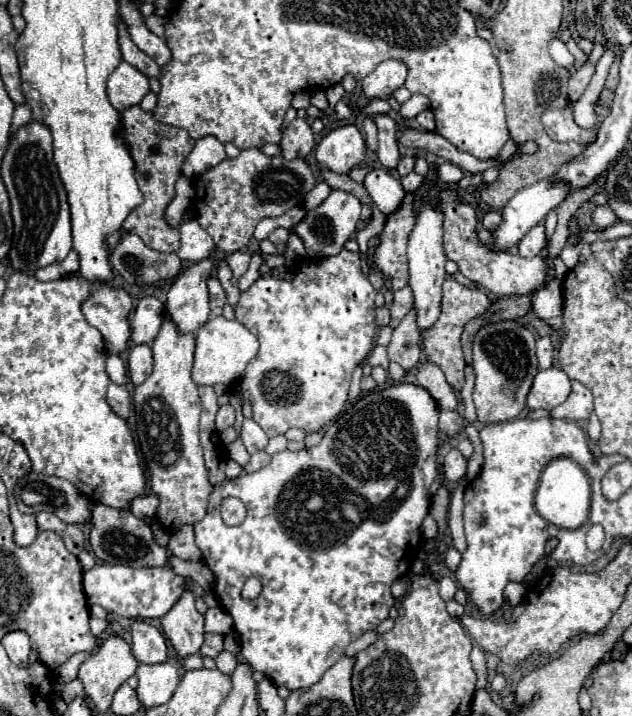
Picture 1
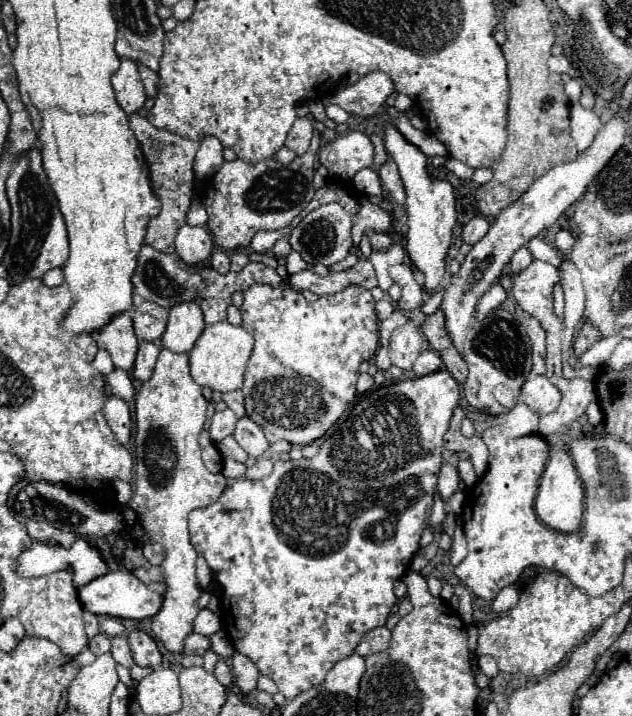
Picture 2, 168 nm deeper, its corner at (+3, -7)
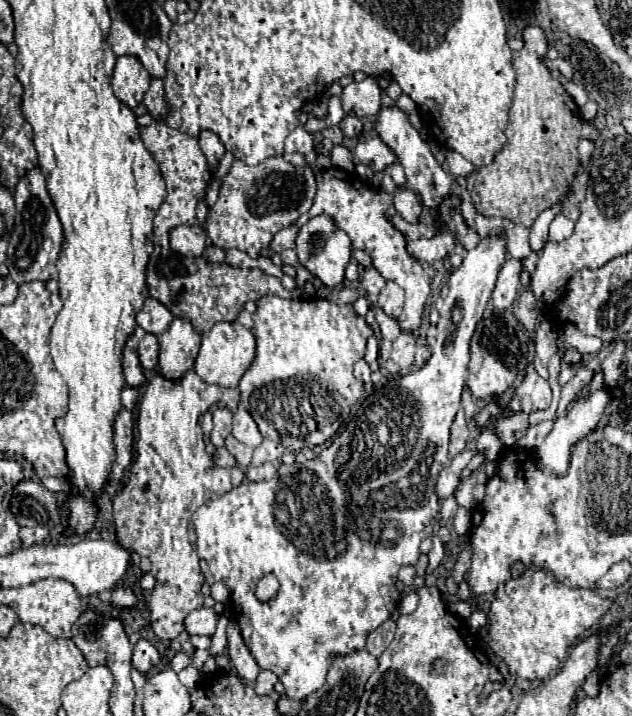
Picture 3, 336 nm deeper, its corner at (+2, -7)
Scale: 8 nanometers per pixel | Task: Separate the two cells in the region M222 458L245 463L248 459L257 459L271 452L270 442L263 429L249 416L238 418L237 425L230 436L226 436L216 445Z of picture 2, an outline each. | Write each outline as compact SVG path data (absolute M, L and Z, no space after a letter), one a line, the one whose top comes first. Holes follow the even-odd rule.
M249 416L238 418L232 436L252 459L257 459L271 452L270 442L263 433L263 429L255 424L255 421Z
M232 435L226 436L224 440L221 440L221 443L218 443L216 448L224 459L230 458L243 463L250 459L250 456L247 455L247 452L245 452L241 446L239 446L238 442L236 442Z

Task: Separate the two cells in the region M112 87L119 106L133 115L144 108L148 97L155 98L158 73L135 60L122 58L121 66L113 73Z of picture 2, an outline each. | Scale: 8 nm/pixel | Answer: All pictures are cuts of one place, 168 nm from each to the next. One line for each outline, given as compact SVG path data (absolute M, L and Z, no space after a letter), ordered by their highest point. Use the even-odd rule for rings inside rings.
M122 58L121 66L113 73L112 87L119 106L128 115L136 114L144 108L148 97L135 60Z
M138 63L138 69L147 97L154 99L158 91L158 73L140 63Z

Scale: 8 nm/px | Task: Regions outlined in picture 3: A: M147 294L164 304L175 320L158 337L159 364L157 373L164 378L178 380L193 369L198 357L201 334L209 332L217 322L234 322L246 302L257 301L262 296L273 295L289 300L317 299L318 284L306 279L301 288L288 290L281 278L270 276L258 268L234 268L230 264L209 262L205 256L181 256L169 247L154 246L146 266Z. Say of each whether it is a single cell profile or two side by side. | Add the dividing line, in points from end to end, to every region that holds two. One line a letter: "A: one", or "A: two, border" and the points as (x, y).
A: two, border (175, 317), (187, 318), (200, 334)

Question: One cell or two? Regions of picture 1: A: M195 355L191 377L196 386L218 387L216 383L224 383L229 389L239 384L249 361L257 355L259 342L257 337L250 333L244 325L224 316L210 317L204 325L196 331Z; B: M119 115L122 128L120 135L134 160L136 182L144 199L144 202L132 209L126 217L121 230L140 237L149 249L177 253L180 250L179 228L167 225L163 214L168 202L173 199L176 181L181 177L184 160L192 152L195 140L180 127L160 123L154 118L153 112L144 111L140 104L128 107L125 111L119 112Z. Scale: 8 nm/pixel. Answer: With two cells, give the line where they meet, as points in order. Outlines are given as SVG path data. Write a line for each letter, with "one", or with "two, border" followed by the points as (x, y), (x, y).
A: one
B: one

